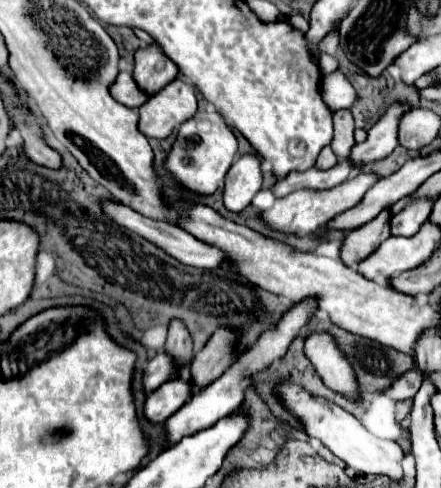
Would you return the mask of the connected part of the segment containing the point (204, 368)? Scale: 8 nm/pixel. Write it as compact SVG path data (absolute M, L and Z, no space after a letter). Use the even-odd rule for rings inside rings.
M220 327L210 341L206 343L206 355L196 355L190 363L190 377L192 377L192 393L202 391L208 383L220 377L232 359L232 351L236 345L238 333L230 331L228 327Z

